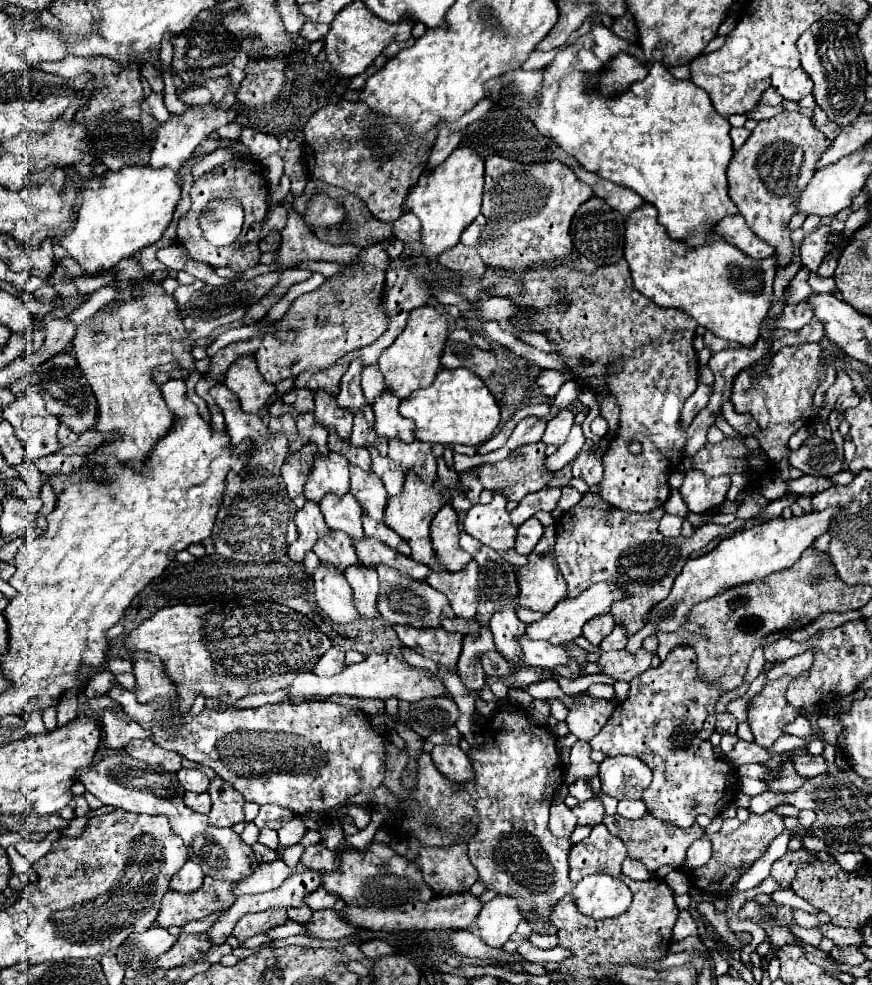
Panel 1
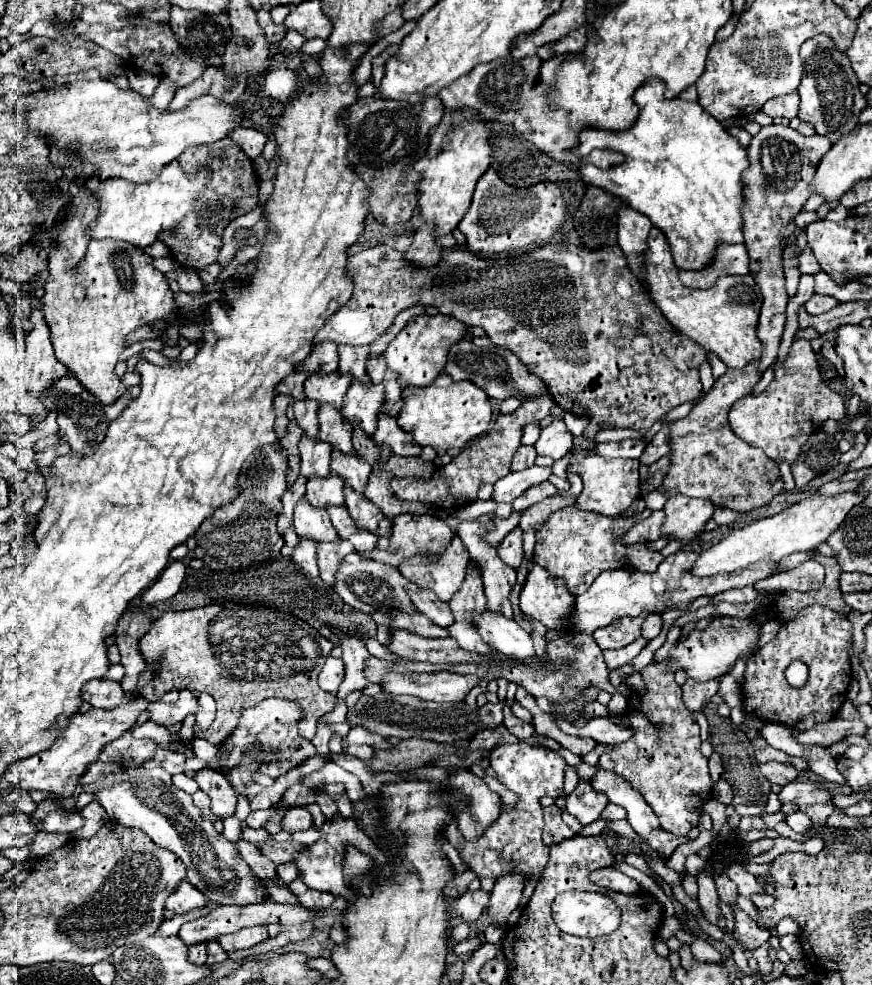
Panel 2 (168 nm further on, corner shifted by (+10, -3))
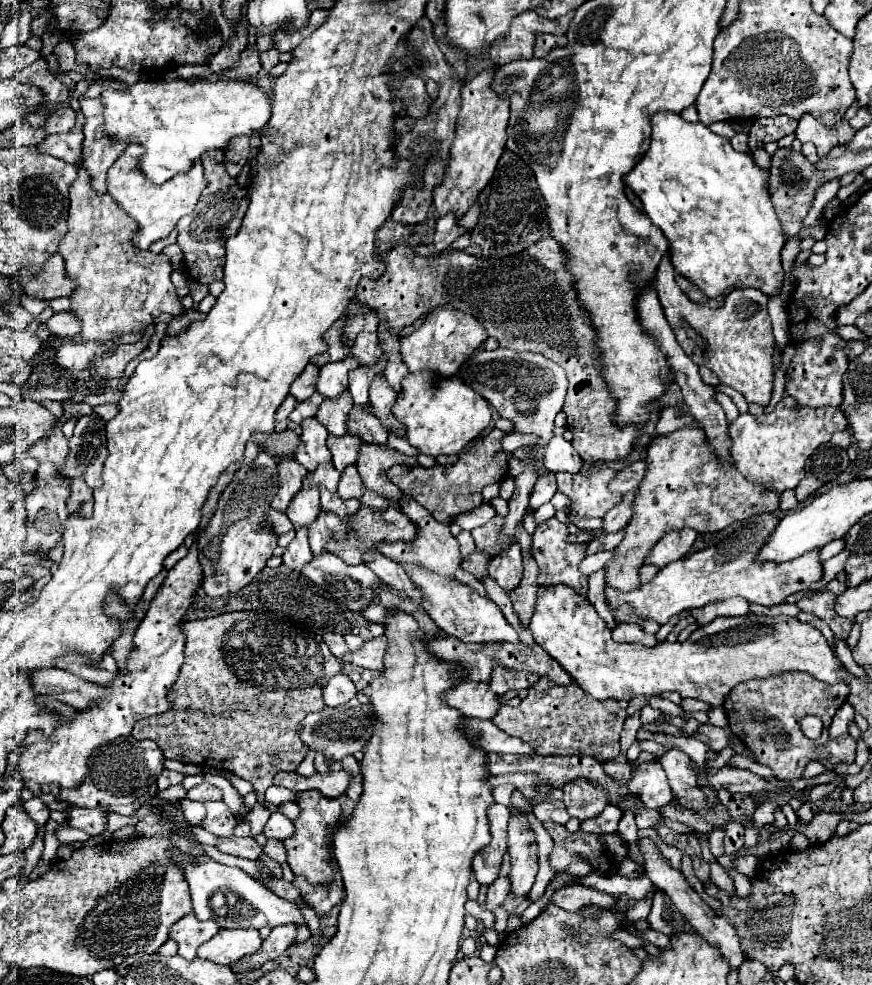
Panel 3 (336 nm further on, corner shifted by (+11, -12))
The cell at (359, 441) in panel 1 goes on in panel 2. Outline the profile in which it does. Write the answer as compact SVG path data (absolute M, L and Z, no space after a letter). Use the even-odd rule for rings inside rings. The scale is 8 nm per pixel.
M353 381L345 395L341 413L351 421L352 427L359 426L372 437L381 403L383 403L383 385L365 387L365 385L359 385L359 381Z

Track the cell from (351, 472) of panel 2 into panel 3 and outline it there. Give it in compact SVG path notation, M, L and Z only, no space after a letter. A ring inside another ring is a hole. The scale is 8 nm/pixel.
M344 434L342 438L328 438L328 448L332 452L334 468L344 472L344 468L356 464L362 442L358 442L358 438L350 438L350 434Z

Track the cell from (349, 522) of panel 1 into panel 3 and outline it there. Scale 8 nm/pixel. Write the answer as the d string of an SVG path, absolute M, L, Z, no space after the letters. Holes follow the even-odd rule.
M328 462L328 464L318 466L318 470L314 470L314 474L308 474L308 476L306 476L304 488L322 488L322 486L324 486L328 492L336 494L336 490L338 490L338 480L340 480L338 470L334 470L334 464Z

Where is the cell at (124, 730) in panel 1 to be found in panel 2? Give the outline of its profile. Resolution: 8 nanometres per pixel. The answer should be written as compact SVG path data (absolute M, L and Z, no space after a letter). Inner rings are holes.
M125 733L103 747L97 763L91 765L89 773L81 779L81 785L85 789L95 789L105 783L109 775L119 775L125 769L141 767L155 755L155 751L157 745L151 739L135 739L131 733Z

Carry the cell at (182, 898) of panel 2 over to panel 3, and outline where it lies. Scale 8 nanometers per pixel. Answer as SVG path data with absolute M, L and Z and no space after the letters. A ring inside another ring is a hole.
M186 914L170 928L170 938L178 942L178 954L182 958L194 960L200 944L208 942L214 934L218 934L218 924L214 920L198 920L194 914Z

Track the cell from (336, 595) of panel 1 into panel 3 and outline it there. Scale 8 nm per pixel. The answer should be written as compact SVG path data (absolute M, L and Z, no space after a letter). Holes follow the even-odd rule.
M302 528L296 532L296 538L286 548L282 560L290 570L302 570L310 562L310 558L312 558L312 552L308 546L308 530Z

